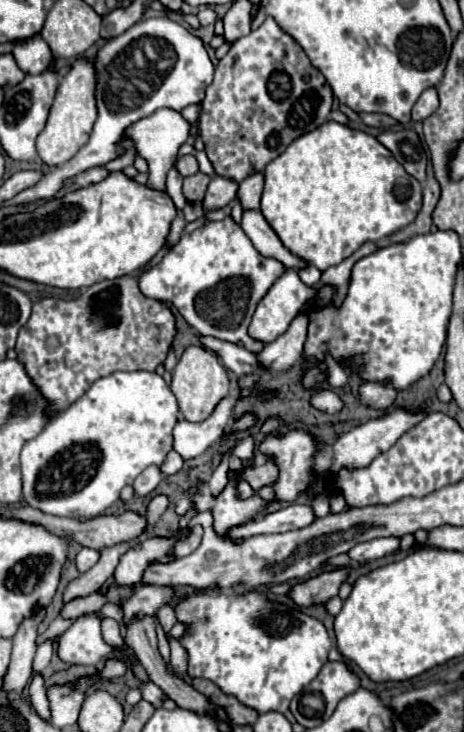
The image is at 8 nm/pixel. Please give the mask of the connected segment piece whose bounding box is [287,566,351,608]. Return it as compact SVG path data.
M351 566L321 572L305 582L295 584L287 596L301 608L323 606L327 600L331 600L333 596L339 594L339 588L343 582L347 582L349 572L351 572Z

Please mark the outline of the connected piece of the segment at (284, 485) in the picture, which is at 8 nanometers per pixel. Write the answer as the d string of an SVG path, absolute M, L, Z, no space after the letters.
M293 430L281 438L269 436L261 442L261 452L273 458L279 466L279 480L275 488L275 500L295 500L299 492L305 492L313 472L313 454L317 452L315 440L299 430Z

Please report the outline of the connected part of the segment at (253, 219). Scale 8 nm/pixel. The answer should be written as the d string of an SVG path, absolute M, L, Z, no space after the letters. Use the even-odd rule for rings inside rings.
M251 210L251 212L243 212L243 222L241 222L243 232L249 236L249 240L253 242L253 246L257 248L257 252L261 256L267 258L275 258L279 260L285 268L293 268L293 270L301 270L307 266L305 260L297 258L295 254L291 254L283 242L279 242L279 236L275 234L275 230L267 224L267 220L263 218L263 214L259 210Z

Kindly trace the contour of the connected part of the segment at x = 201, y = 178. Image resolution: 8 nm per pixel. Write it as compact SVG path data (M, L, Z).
M197 172L193 176L187 176L183 180L183 194L189 202L201 202L203 200L203 194L207 190L207 184L209 184L209 176L203 174L203 172Z

